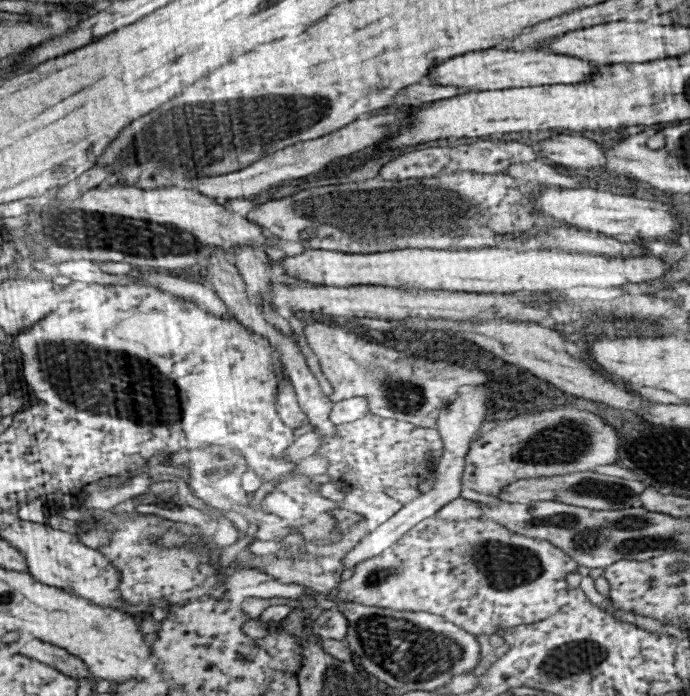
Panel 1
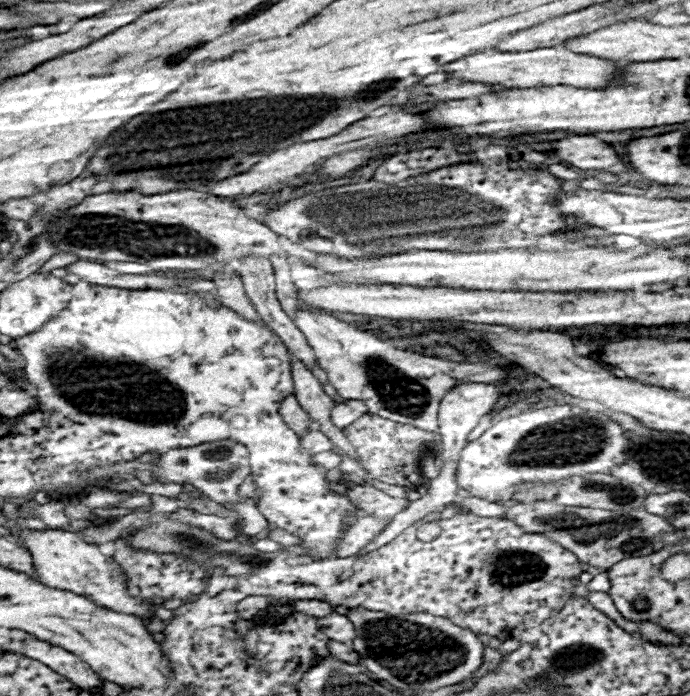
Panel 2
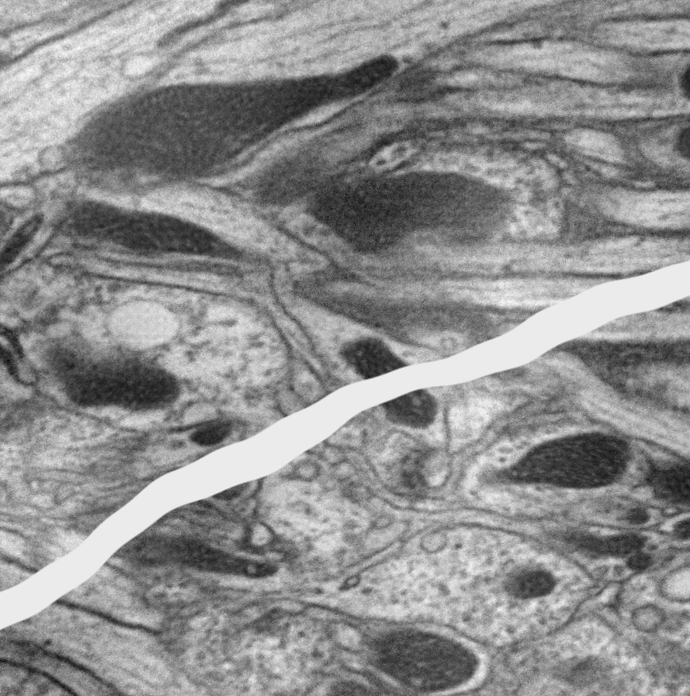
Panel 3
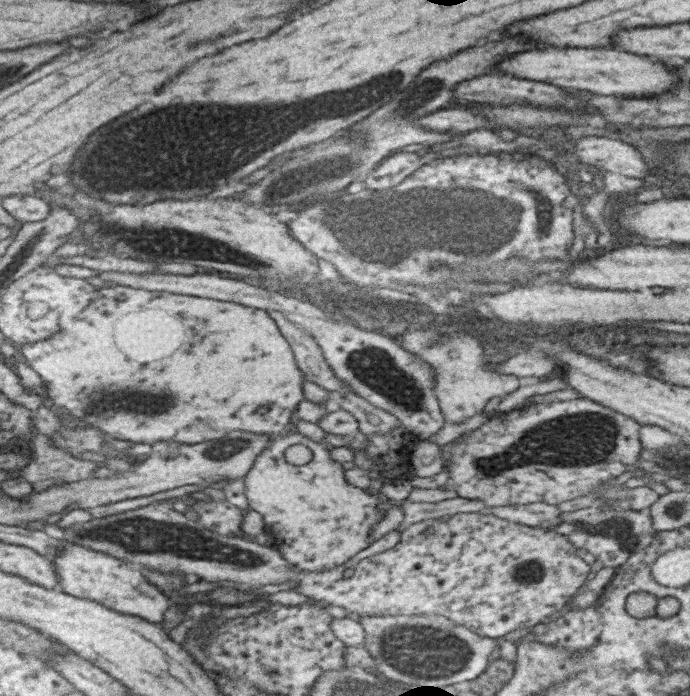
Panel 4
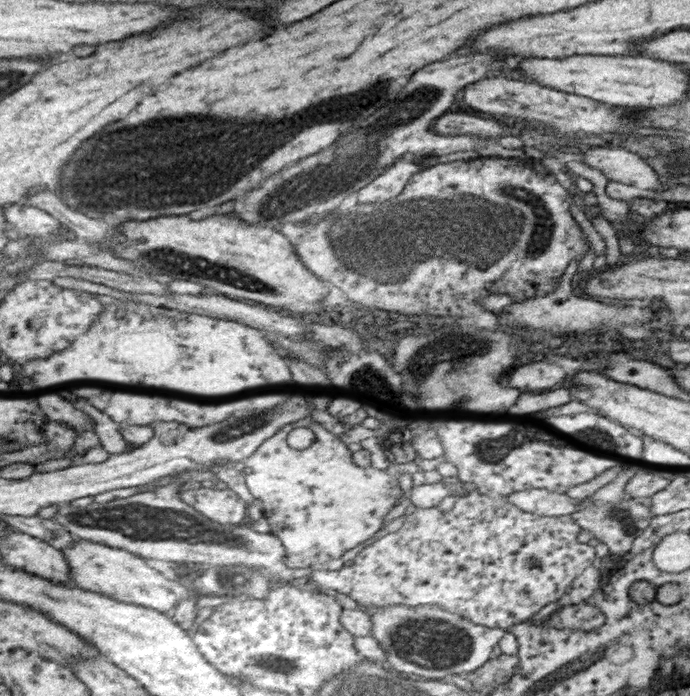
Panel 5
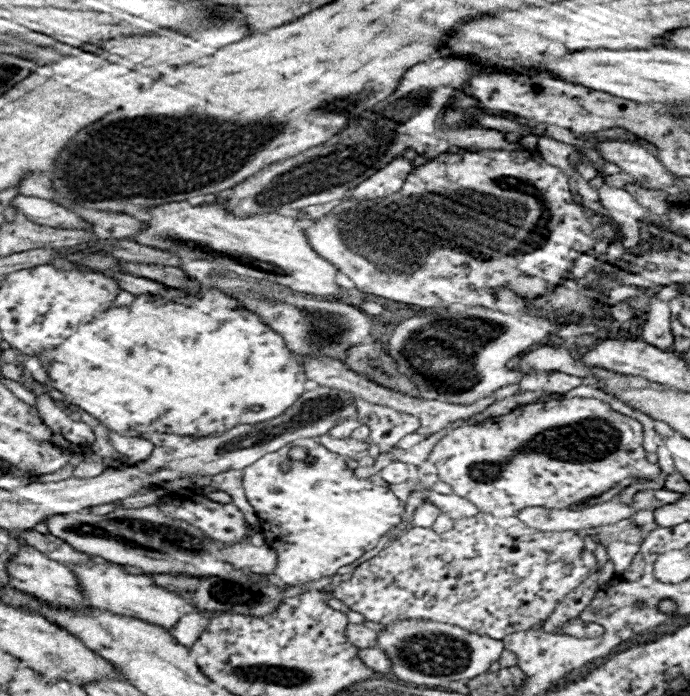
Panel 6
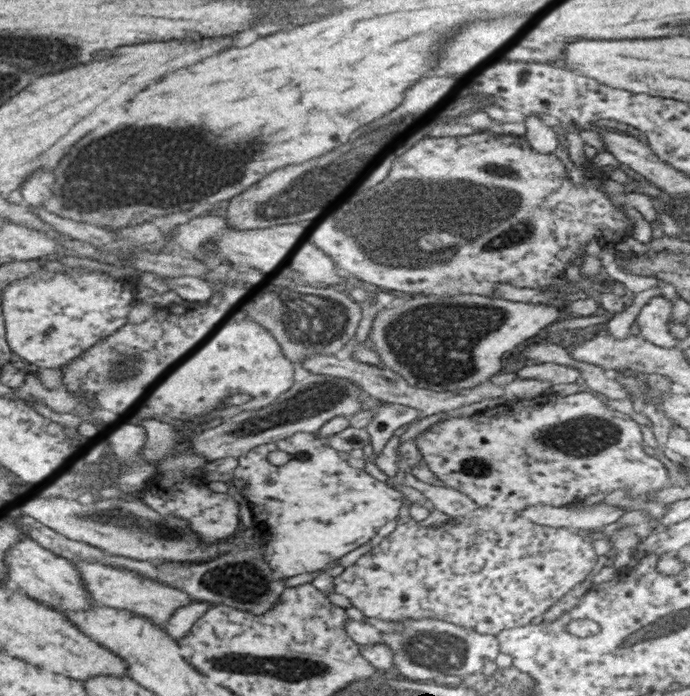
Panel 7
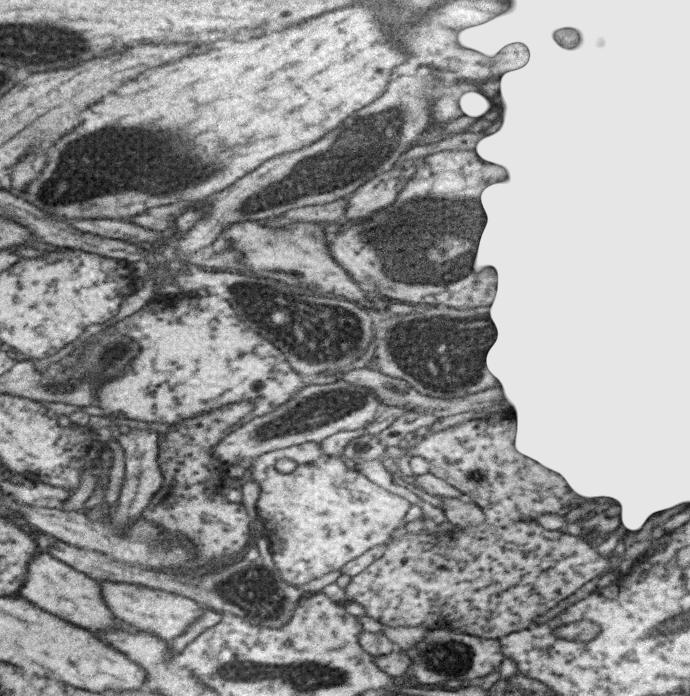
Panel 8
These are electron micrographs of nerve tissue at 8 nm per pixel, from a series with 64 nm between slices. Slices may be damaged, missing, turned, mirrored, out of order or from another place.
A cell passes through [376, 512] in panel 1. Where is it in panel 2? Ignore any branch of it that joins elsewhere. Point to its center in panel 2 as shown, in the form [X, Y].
[366, 498]

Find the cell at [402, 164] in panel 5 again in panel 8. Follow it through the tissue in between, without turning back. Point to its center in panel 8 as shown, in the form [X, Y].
[378, 193]

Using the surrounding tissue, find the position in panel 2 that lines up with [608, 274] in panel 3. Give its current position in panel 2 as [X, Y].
[615, 288]

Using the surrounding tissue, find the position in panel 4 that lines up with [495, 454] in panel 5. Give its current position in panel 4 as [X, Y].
[493, 472]

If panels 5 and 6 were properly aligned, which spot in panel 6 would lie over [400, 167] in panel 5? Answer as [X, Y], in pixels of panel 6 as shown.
[401, 161]

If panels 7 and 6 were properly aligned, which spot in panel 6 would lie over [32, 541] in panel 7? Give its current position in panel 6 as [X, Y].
[43, 553]

